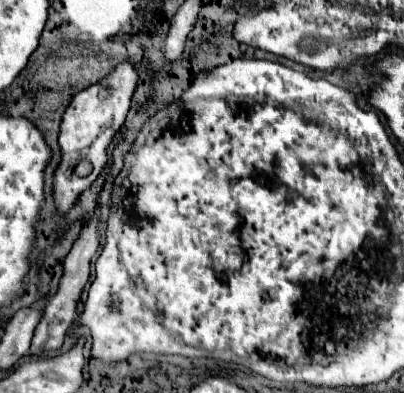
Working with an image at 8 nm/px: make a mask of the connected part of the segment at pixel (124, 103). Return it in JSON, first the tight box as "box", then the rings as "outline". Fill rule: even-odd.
{"box":[54,62,138,214],"outline":[[[128,62],[118,64],[112,76],[108,76],[108,78],[100,80],[98,84],[90,86],[88,90],[82,90],[80,94],[76,94],[72,104],[64,112],[60,136],[58,136],[60,150],[62,150],[62,164],[54,176],[56,206],[62,214],[66,214],[74,206],[74,198],[78,198],[78,194],[82,190],[88,190],[98,180],[102,166],[106,166],[106,150],[112,144],[116,130],[120,130],[124,124],[126,112],[130,108],[130,98],[136,88],[136,80],[138,80],[138,76]],[[82,160],[88,160],[94,166],[94,170],[84,178],[80,178],[74,172]]]}

